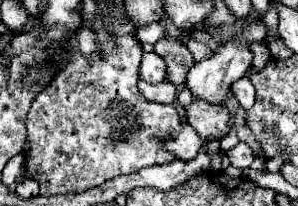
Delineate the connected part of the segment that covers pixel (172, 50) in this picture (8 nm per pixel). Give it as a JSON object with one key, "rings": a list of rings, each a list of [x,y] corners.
{"rings":[[[169,36],[155,44],[155,52],[161,54],[161,58],[165,58],[169,80],[173,84],[185,82],[185,66],[193,66],[191,52],[181,42],[171,40]]]}

